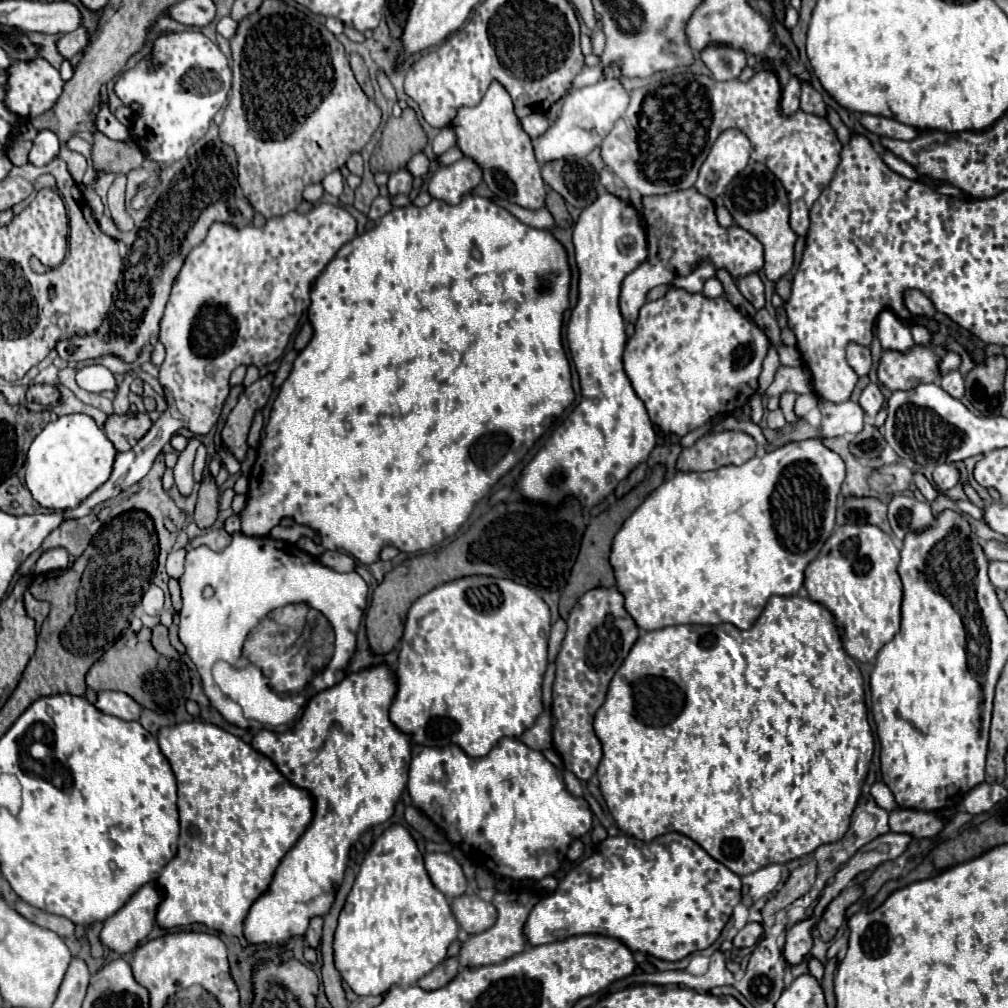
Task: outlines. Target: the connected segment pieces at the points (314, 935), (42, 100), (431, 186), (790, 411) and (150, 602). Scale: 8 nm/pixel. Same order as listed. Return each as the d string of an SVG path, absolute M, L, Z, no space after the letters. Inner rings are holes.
M316 916L316 918L312 918L312 922L310 922L310 926L308 926L308 932L306 932L306 940L308 940L308 944L310 944L312 948L318 946L320 934L322 934L322 916Z
M36 58L34 62L12 62L8 70L8 92L6 92L6 106L16 112L22 118L36 118L44 112L48 112L60 98L64 80L60 78L60 72L52 68L44 58Z
M462 158L454 164L440 166L432 174L428 182L428 194L434 200L458 204L460 198L472 192L480 182L482 182L482 170L476 166L474 160Z
M784 392L784 394L780 394L780 402L782 402L782 412L784 412L784 416L786 416L786 422L794 424L794 422L796 422L796 414L794 414L796 394L794 394L794 392Z
M152 584L150 590L142 598L142 608L144 608L146 614L158 616L162 612L162 608L164 608L164 592L162 592L162 588Z

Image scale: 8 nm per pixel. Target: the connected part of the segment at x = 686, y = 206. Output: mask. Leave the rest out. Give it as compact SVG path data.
M696 188L676 190L676 194L660 194L660 198L642 198L642 222L650 234L650 256L630 272L622 282L620 312L624 320L636 322L640 306L646 304L650 288L666 284L678 276L688 276L702 260L710 260L716 270L724 268L732 280L760 272L764 266L762 244L744 228L722 228L714 214L714 202L704 198Z

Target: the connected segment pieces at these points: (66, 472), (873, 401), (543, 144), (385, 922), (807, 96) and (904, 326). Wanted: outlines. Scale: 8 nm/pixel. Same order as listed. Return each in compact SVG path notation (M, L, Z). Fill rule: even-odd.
M86 414L60 416L56 422L44 426L34 438L26 458L26 486L34 500L50 510L76 508L96 488L100 488L112 474L116 458L114 444L106 438L104 430L94 424Z
M868 384L868 386L864 388L864 392L862 392L858 404L862 406L864 414L872 418L872 416L876 416L878 410L882 408L882 404L884 404L884 396L882 396L882 392L880 392L880 388L878 388L876 384Z
M602 78L592 86L584 86L572 92L548 132L534 140L538 162L550 162L566 156L588 156L596 146L600 146L600 142L612 130L614 122L620 118L620 114L624 114L624 110L628 108L628 98L630 94L618 78Z
M390 826L368 850L354 886L340 912L338 928L334 932L334 964L342 980L358 996L380 996L390 986L416 984L424 974L438 966L448 952L448 946L458 938L458 922L450 910L446 896L430 882L424 868L422 852L412 834L400 826Z
M802 82L802 98L800 98L800 104L802 104L802 110L804 112L826 116L826 106L822 102L822 96L808 82Z
M882 310L876 320L876 336L884 350L900 350L906 352L914 346L914 338L910 334L908 322L904 322L896 312Z

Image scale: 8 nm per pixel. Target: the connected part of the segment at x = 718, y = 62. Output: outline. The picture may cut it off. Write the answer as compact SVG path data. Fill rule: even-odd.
M720 42L708 44L700 58L716 80L734 80L746 68L746 52Z

